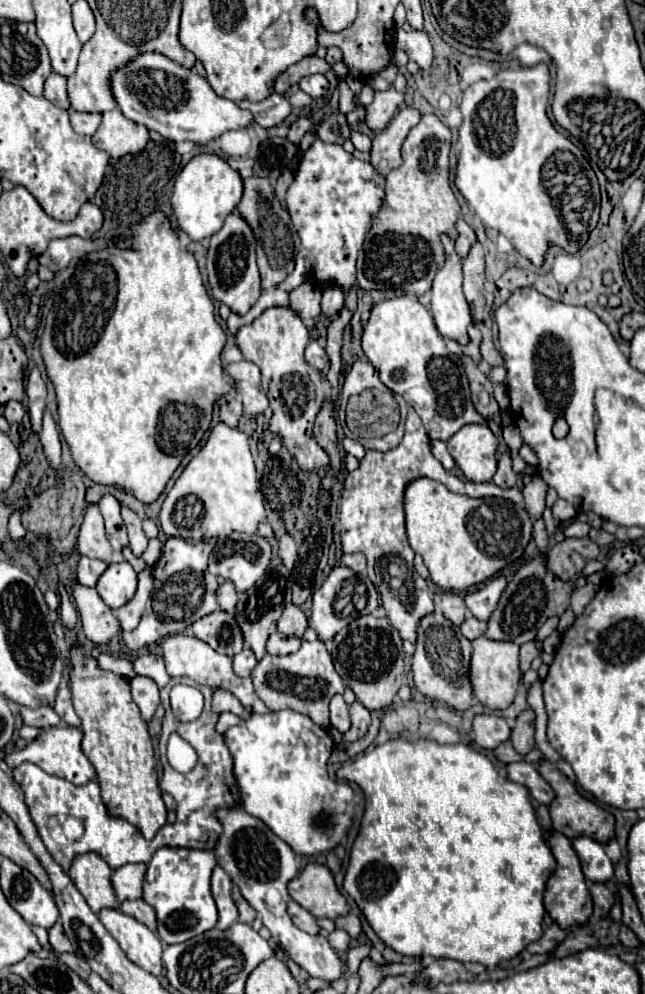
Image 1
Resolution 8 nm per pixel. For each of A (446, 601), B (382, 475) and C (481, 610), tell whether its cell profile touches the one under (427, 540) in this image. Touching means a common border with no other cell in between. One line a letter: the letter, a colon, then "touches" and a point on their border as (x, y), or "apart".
A: touches (450, 590)
B: touches (404, 508)
C: touches (481, 584)

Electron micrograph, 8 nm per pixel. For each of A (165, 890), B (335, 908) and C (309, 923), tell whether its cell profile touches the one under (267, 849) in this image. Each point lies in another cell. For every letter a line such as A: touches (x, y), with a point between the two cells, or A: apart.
A: touches (215, 857)
B: touches (288, 884)
C: touches (296, 924)

